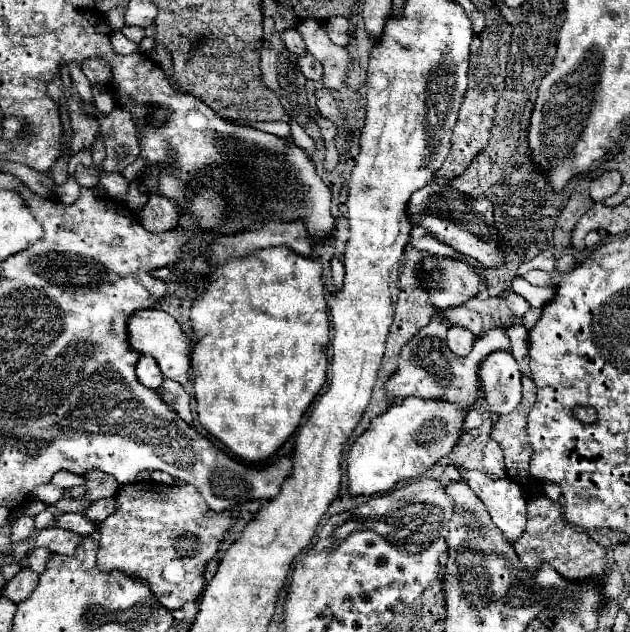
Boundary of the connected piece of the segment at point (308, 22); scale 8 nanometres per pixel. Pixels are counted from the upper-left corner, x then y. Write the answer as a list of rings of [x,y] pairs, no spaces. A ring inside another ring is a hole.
[[[305,19],[297,29],[304,37],[308,51],[324,65],[324,87],[330,91],[342,89],[352,69],[350,51],[330,41],[325,23],[315,19]]]

